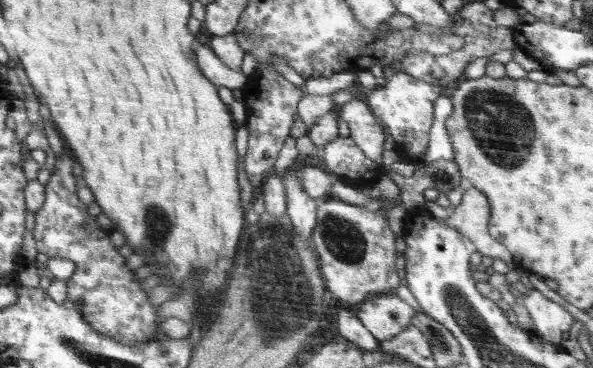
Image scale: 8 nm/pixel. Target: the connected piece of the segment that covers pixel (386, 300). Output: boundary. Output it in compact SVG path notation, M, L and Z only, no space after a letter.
M380 294L368 299L355 309L372 334L379 341L394 338L412 325L416 310L394 294Z

